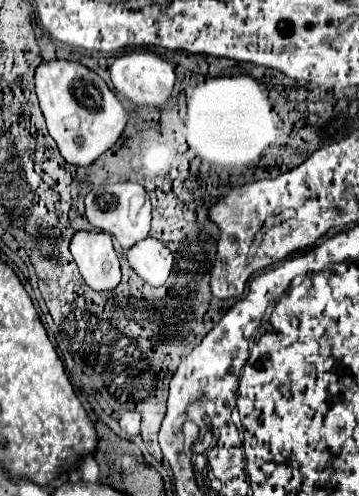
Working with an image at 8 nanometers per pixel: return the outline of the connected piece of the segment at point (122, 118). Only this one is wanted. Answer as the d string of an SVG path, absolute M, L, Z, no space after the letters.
M43 62L35 72L35 90L43 116L47 120L49 136L57 142L57 148L65 162L73 166L89 166L101 154L113 148L123 134L127 114L121 102L93 70L85 68L79 62Z

